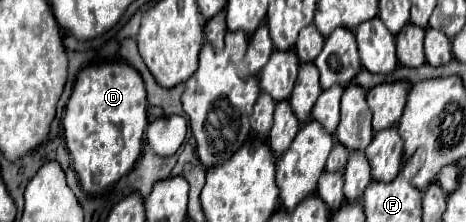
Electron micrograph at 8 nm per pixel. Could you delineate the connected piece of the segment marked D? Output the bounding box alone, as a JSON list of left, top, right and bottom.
[63,62,147,194]

